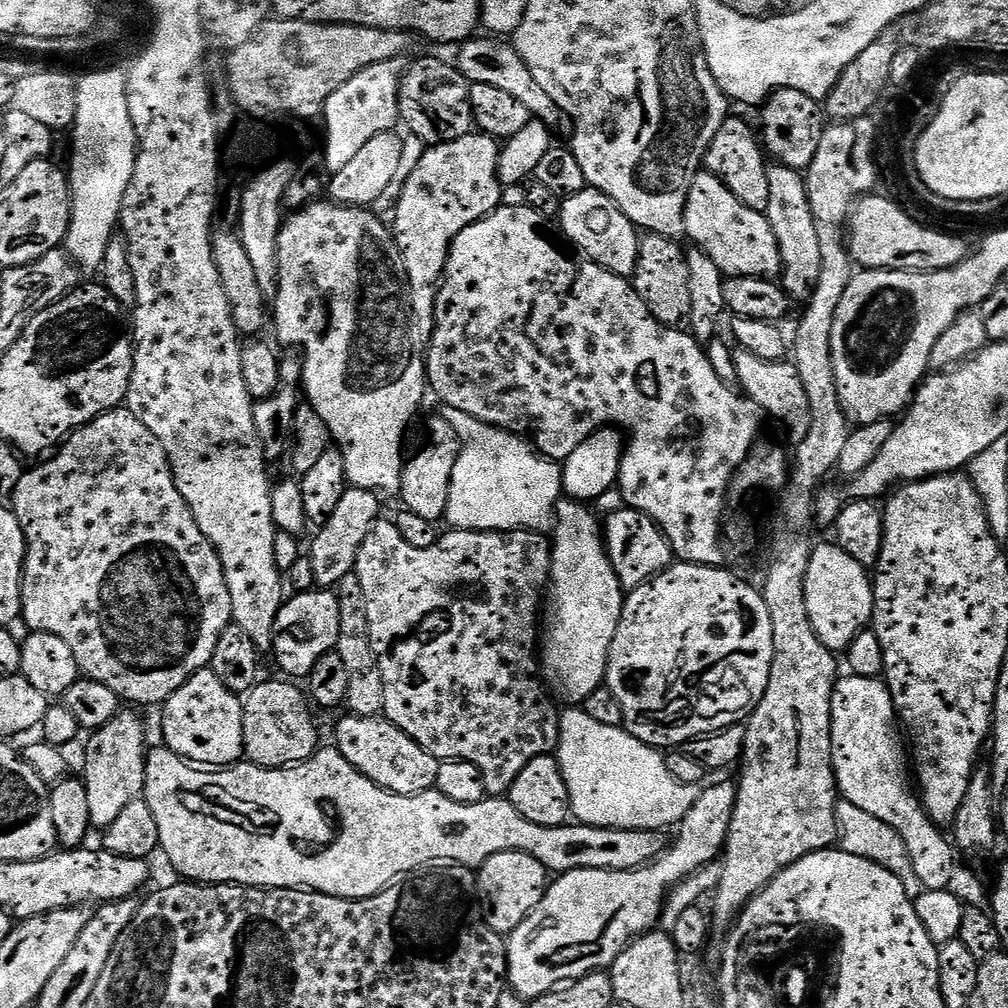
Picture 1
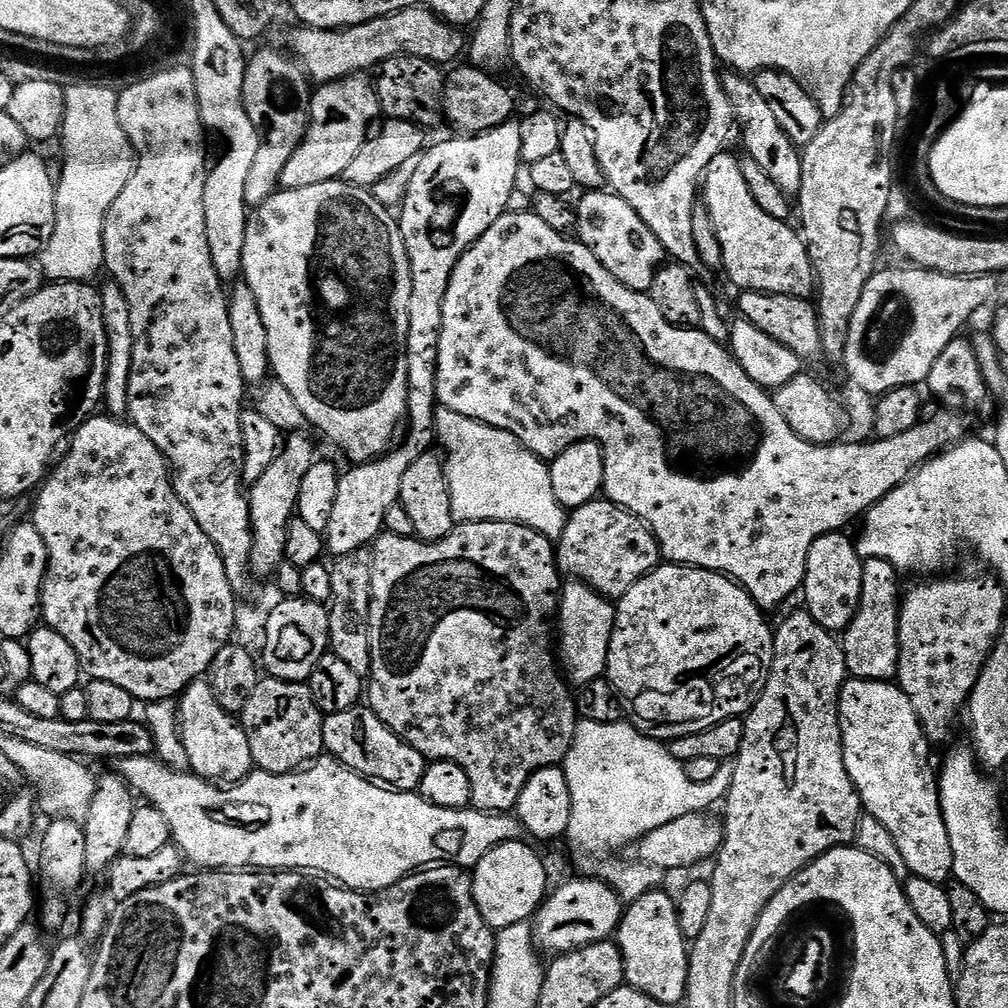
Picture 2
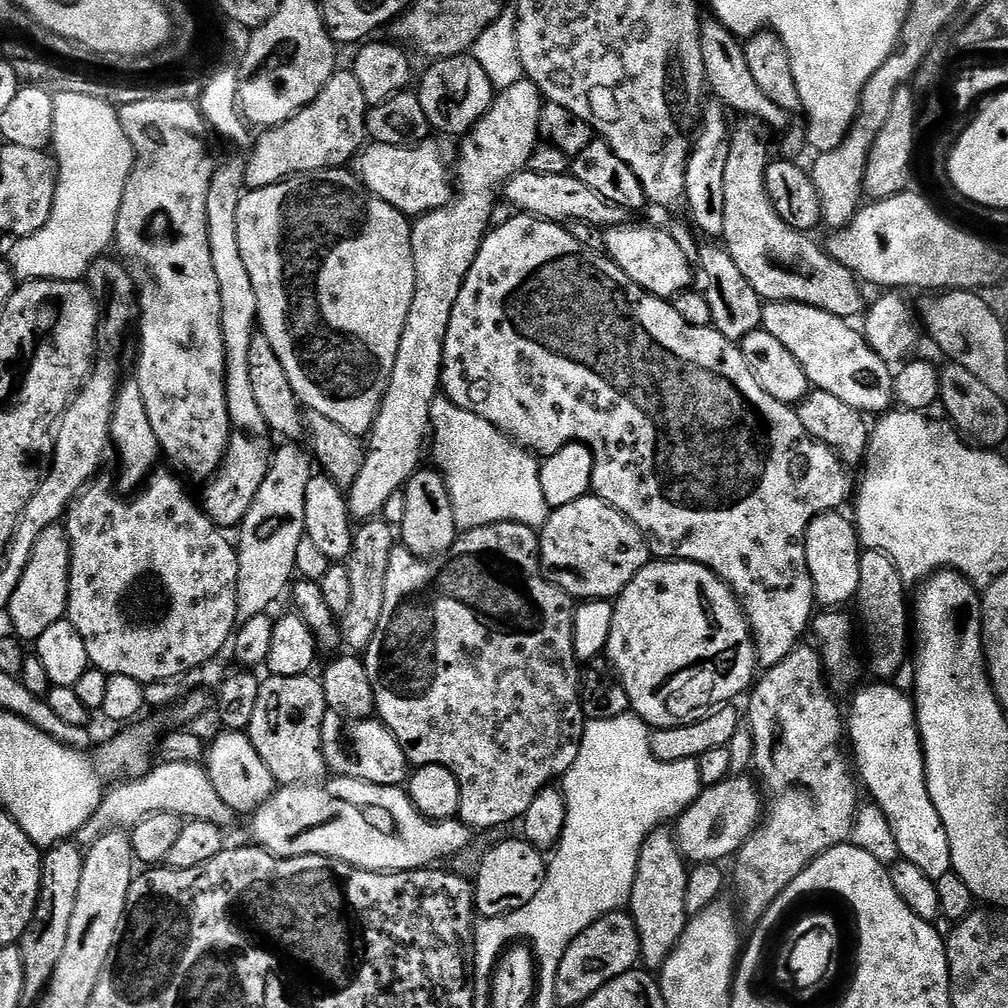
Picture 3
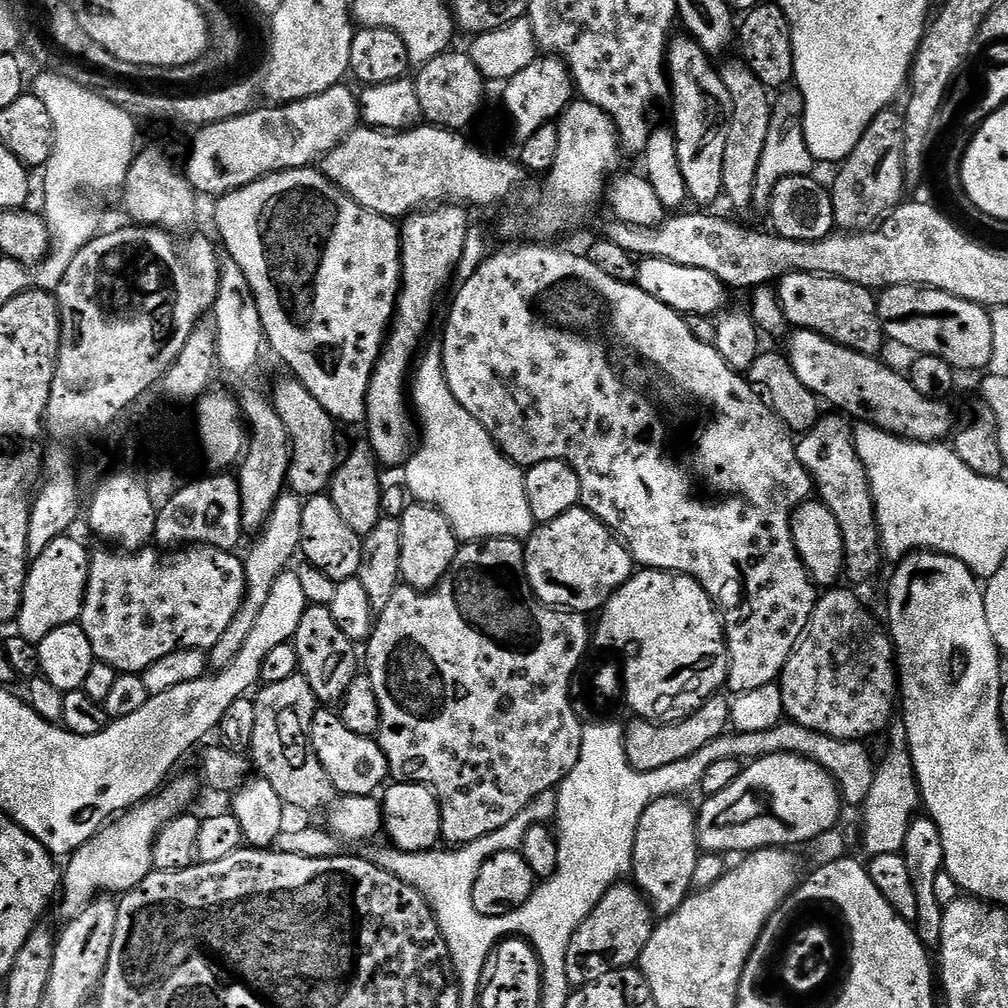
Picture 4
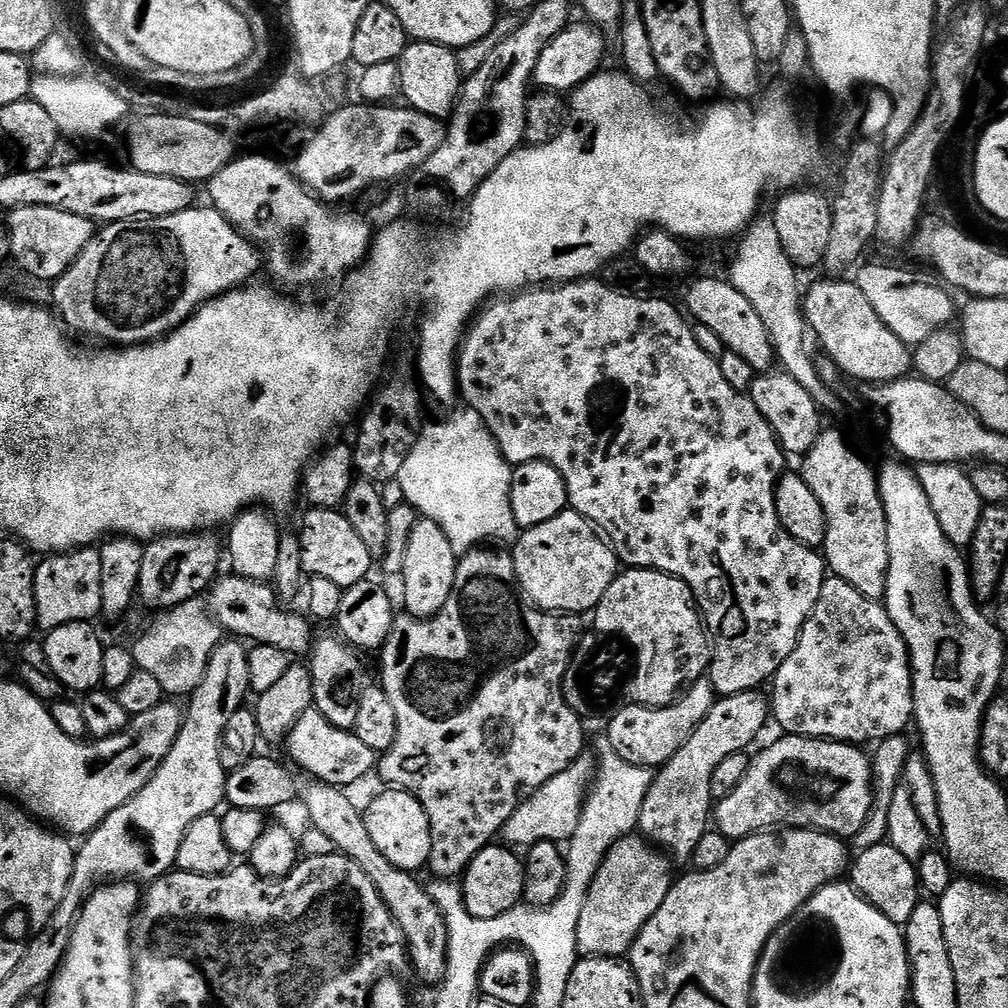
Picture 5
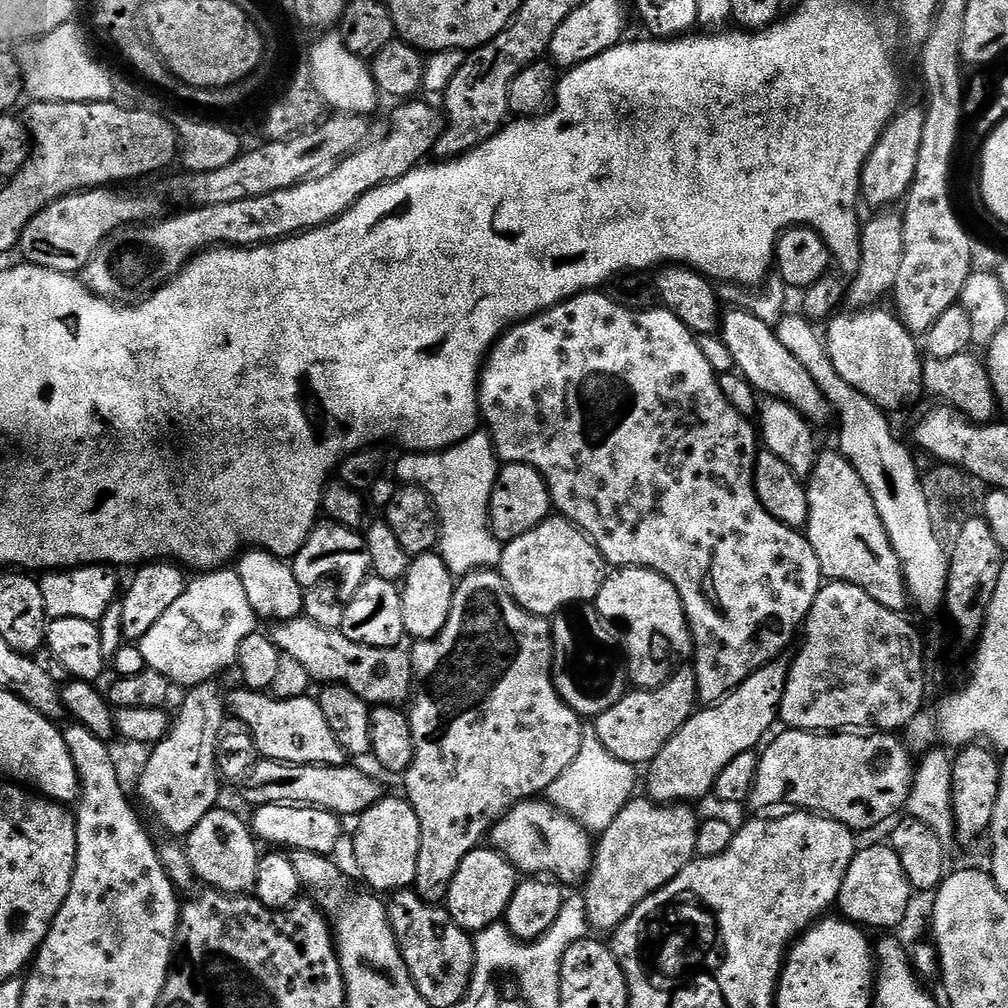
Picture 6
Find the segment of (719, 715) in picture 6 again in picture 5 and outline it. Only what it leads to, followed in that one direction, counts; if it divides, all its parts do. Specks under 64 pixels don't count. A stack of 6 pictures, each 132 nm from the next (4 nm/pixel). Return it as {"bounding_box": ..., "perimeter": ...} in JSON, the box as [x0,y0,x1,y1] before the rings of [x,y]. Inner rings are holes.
{"bounding_box":[638,690,770,861],"perimeter":[[[757,690],[720,696],[694,734],[686,738],[682,750],[653,775],[650,790],[642,802],[638,832],[669,857],[687,861],[694,854],[694,846],[698,846],[702,834],[709,832],[710,817],[714,812],[710,794],[710,778],[714,770],[725,758],[730,758],[730,754],[751,749],[760,731],[770,724],[770,700],[762,693]]]}

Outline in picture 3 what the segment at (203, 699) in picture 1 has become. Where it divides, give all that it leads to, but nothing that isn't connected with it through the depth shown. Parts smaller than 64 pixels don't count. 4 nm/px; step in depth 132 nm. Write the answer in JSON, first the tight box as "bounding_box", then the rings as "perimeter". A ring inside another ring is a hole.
{"bounding_box":[206,730,277,814],"perimeter":[[[227,730],[219,734],[221,736],[206,748],[206,771],[214,786],[214,794],[218,794],[218,798],[222,798],[222,802],[226,802],[226,806],[230,806],[234,814],[255,814],[277,791],[276,779],[272,777],[270,770],[266,770],[266,762],[258,758],[258,750],[254,750],[248,735]]]}

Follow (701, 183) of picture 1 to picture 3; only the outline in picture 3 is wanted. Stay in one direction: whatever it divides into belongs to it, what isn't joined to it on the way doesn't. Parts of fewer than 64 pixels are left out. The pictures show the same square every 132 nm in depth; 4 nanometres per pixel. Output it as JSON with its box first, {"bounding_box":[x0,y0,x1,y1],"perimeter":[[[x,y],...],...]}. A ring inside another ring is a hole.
{"bounding_box":[722,122,865,321],"perimeter":[[[744,122],[741,128],[731,129],[730,150],[726,154],[726,226],[722,240],[726,245],[728,257],[736,263],[738,270],[742,272],[742,278],[750,282],[761,301],[802,304],[806,308],[819,308],[821,312],[829,312],[832,316],[839,316],[841,320],[847,321],[851,321],[852,316],[859,317],[865,304],[860,297],[861,285],[852,272],[831,260],[827,251],[811,240],[811,235],[796,232],[786,226],[782,218],[778,218],[764,182],[764,172],[770,163],[768,148],[764,145],[763,138],[751,126],[753,127],[751,123]]]}

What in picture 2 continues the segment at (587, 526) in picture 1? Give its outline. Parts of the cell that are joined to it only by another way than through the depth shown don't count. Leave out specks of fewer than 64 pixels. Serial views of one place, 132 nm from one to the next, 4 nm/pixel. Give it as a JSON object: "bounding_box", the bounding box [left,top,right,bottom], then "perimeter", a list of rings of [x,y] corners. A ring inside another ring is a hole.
{"bounding_box":[558,580,616,685],"perimeter":[[[572,580],[563,585],[558,609],[558,660],[563,675],[573,685],[589,684],[607,673],[610,638],[615,621],[616,604],[608,597],[595,592],[583,580]]]}

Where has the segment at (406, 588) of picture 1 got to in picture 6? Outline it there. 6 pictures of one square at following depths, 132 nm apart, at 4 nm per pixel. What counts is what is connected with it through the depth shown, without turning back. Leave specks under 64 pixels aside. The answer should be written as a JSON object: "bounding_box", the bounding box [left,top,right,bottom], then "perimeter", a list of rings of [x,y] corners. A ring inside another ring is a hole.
{"bounding_box":[402,570,586,905],"perimeter":[[[485,570],[482,572],[471,572],[470,575],[463,577],[456,585],[456,593],[454,594],[454,602],[452,603],[452,609],[450,610],[450,618],[446,622],[446,626],[442,630],[442,634],[435,636],[433,640],[421,640],[415,645],[416,649],[411,649],[410,655],[412,658],[412,674],[414,677],[415,692],[410,700],[410,707],[407,709],[408,721],[412,727],[412,733],[414,734],[414,762],[408,768],[407,772],[402,777],[402,783],[408,793],[406,793],[406,799],[409,806],[414,810],[414,814],[418,814],[418,822],[420,823],[420,845],[418,846],[418,874],[416,875],[416,883],[414,885],[414,891],[420,895],[420,899],[427,902],[427,904],[439,904],[443,905],[448,899],[448,891],[450,890],[450,882],[454,882],[454,874],[458,874],[458,866],[462,866],[462,858],[466,858],[466,854],[470,854],[475,848],[481,847],[482,841],[480,840],[489,835],[490,829],[500,819],[509,812],[515,804],[521,804],[524,800],[531,800],[539,797],[541,794],[547,793],[548,787],[552,782],[577,757],[579,750],[582,747],[583,742],[583,728],[586,725],[585,721],[573,710],[570,705],[566,703],[560,696],[560,692],[556,688],[556,682],[552,679],[552,626],[551,623],[543,616],[536,616],[533,612],[527,612],[518,601],[510,594],[510,590],[506,586],[506,582],[500,577],[499,571]]]}

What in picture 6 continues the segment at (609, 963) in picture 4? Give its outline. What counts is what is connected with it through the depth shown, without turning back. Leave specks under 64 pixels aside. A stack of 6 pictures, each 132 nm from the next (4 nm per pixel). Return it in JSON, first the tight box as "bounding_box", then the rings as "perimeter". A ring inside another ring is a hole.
{"bounding_box":[582,798,701,934],"perimeter":[[[633,798],[614,818],[614,822],[607,826],[604,832],[599,833],[594,844],[592,857],[592,870],[586,877],[586,883],[582,888],[588,923],[593,929],[596,928],[605,934],[615,932],[617,926],[626,922],[626,918],[650,894],[662,890],[686,865],[697,859],[696,843],[698,842],[698,830],[700,829],[701,817],[696,816],[695,807],[683,804],[657,804],[647,798]]]}

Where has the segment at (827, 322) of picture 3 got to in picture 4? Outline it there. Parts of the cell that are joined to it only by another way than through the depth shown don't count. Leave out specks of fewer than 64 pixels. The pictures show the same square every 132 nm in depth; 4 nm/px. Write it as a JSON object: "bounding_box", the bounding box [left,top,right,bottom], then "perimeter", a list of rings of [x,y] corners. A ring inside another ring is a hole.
{"bounding_box":[786,328,953,444],"perimeter":[[[796,328],[793,333],[786,349],[788,365],[794,370],[794,374],[798,374],[798,382],[802,382],[802,386],[806,386],[806,390],[813,392],[825,405],[833,404],[836,407],[833,409],[839,410],[845,417],[857,416],[857,421],[873,424],[874,427],[894,436],[902,436],[905,440],[935,444],[947,441],[953,435],[952,412],[947,408],[947,403],[918,394],[907,375],[899,376],[894,369],[879,364],[876,356],[850,350],[838,342],[827,340],[822,334],[811,332],[808,328]]]}

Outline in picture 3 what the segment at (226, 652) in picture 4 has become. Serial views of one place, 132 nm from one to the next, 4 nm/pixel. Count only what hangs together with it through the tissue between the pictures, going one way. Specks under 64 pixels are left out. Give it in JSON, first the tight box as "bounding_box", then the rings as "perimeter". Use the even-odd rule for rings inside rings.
{"bounding_box":[236,446,314,620],"perimeter":[[[284,446],[271,457],[266,478],[262,478],[262,486],[254,494],[254,502],[246,514],[246,518],[238,526],[240,544],[236,548],[236,619],[258,620],[280,595],[289,591],[296,576],[295,555],[298,554],[298,542],[306,539],[306,482],[314,475],[314,464],[309,453],[300,446]]]}

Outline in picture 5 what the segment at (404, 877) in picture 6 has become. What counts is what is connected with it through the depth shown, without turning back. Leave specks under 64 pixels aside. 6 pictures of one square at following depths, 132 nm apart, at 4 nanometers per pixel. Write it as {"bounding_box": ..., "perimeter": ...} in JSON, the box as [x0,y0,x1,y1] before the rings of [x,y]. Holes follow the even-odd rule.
{"bounding_box":[363,787,430,874],"perimeter":[[[389,787],[388,792],[380,792],[368,808],[363,809],[366,830],[370,830],[370,839],[386,862],[394,862],[402,870],[413,874],[427,869],[430,858],[430,818],[426,818],[426,810],[422,810],[422,802],[414,798],[402,788]]]}

